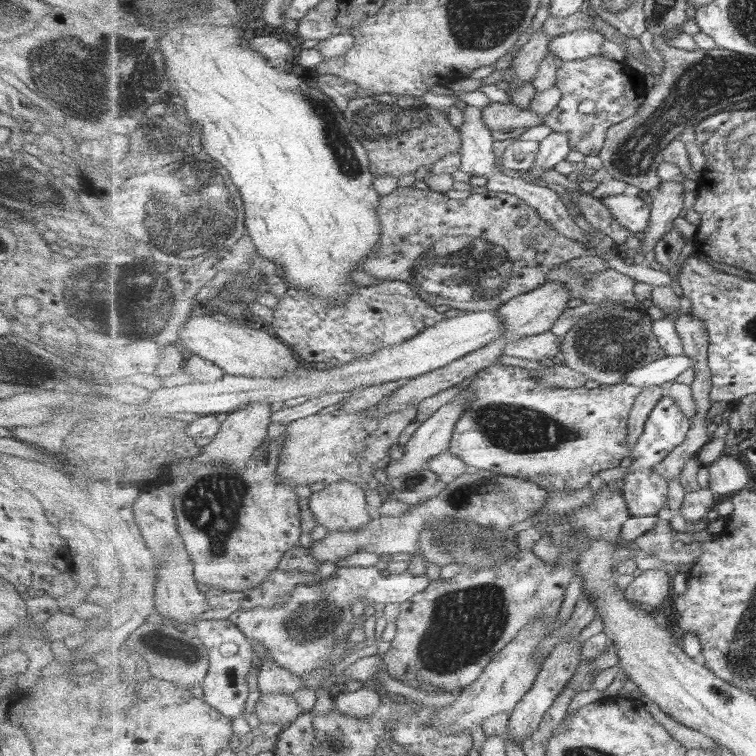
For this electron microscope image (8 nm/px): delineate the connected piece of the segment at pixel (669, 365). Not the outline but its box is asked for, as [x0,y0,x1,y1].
[625,353,696,388]

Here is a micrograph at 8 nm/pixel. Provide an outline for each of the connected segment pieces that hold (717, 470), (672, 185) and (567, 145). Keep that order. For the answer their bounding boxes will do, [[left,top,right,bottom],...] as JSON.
[[708,455,749,494],[641,181,685,254],[529,132,572,179]]

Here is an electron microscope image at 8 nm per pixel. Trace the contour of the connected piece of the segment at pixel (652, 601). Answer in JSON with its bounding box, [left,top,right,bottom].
[625,569,672,610]

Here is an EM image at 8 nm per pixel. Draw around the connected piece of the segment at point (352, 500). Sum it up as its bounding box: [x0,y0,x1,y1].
[308,480,374,534]

